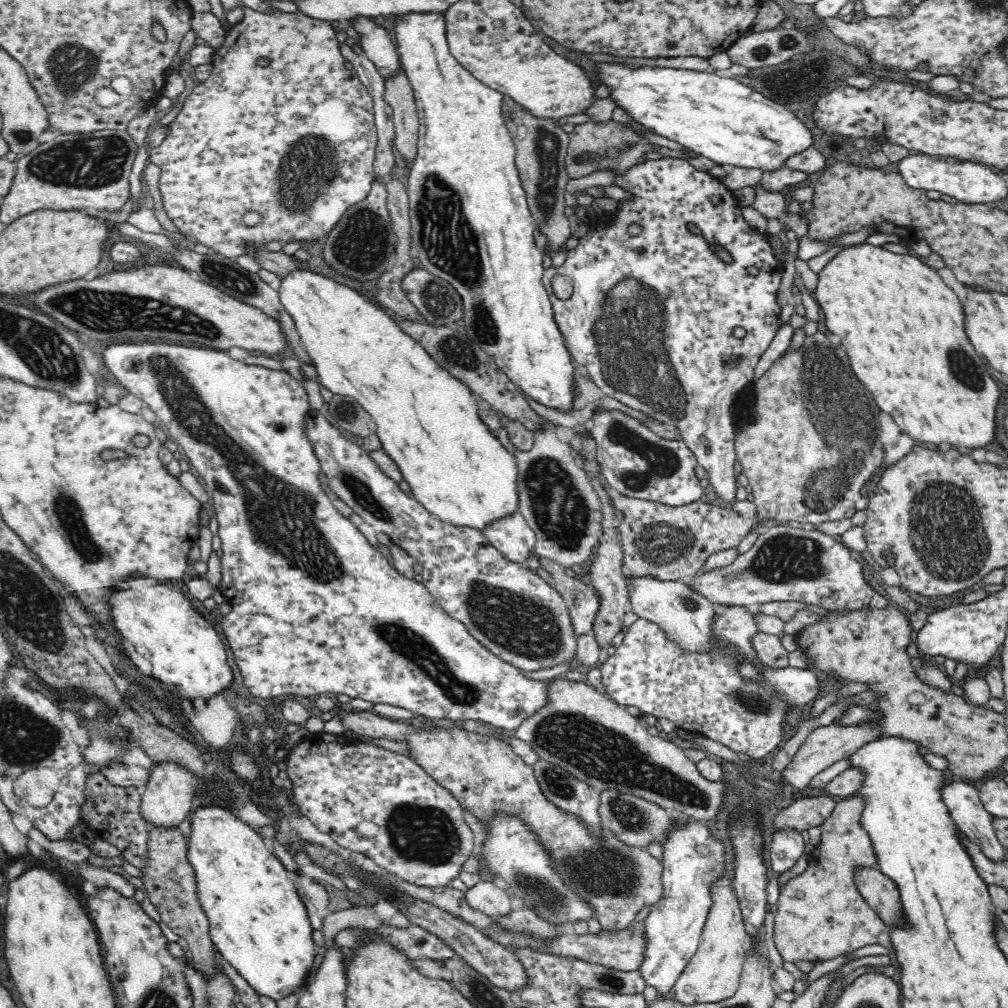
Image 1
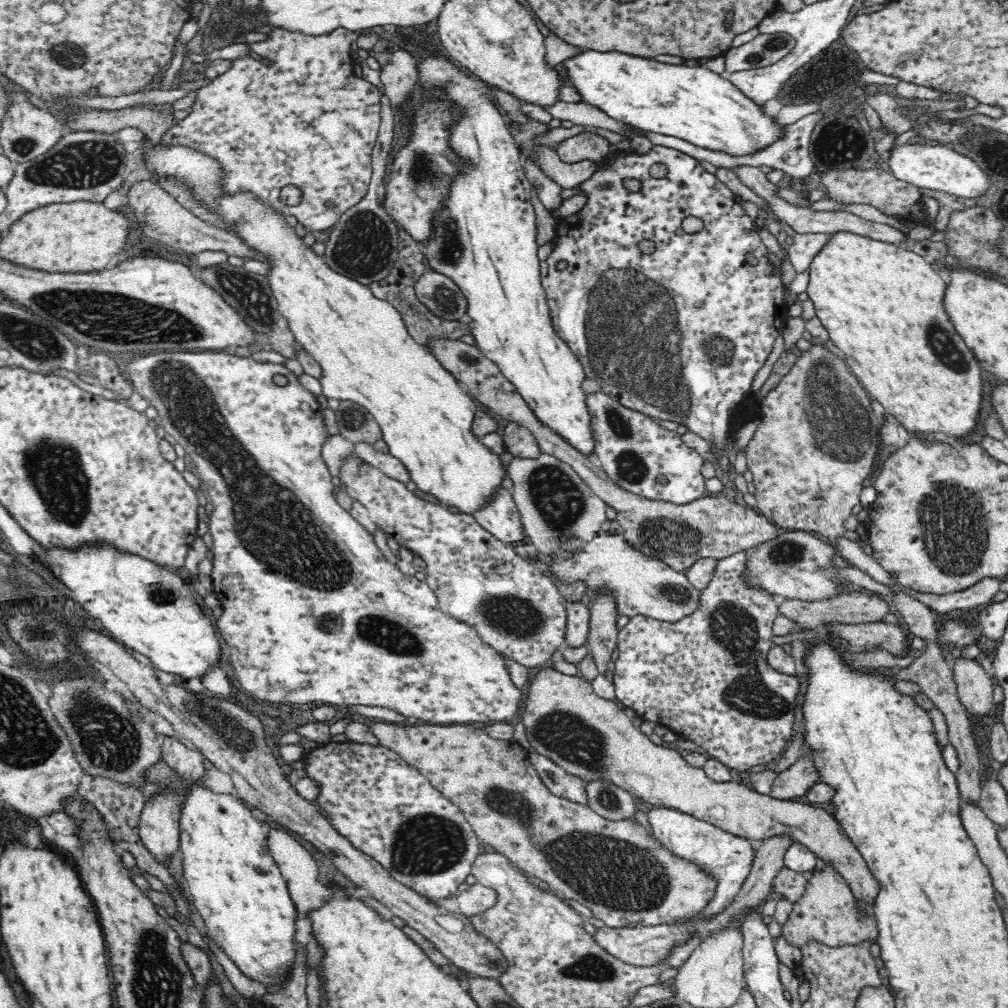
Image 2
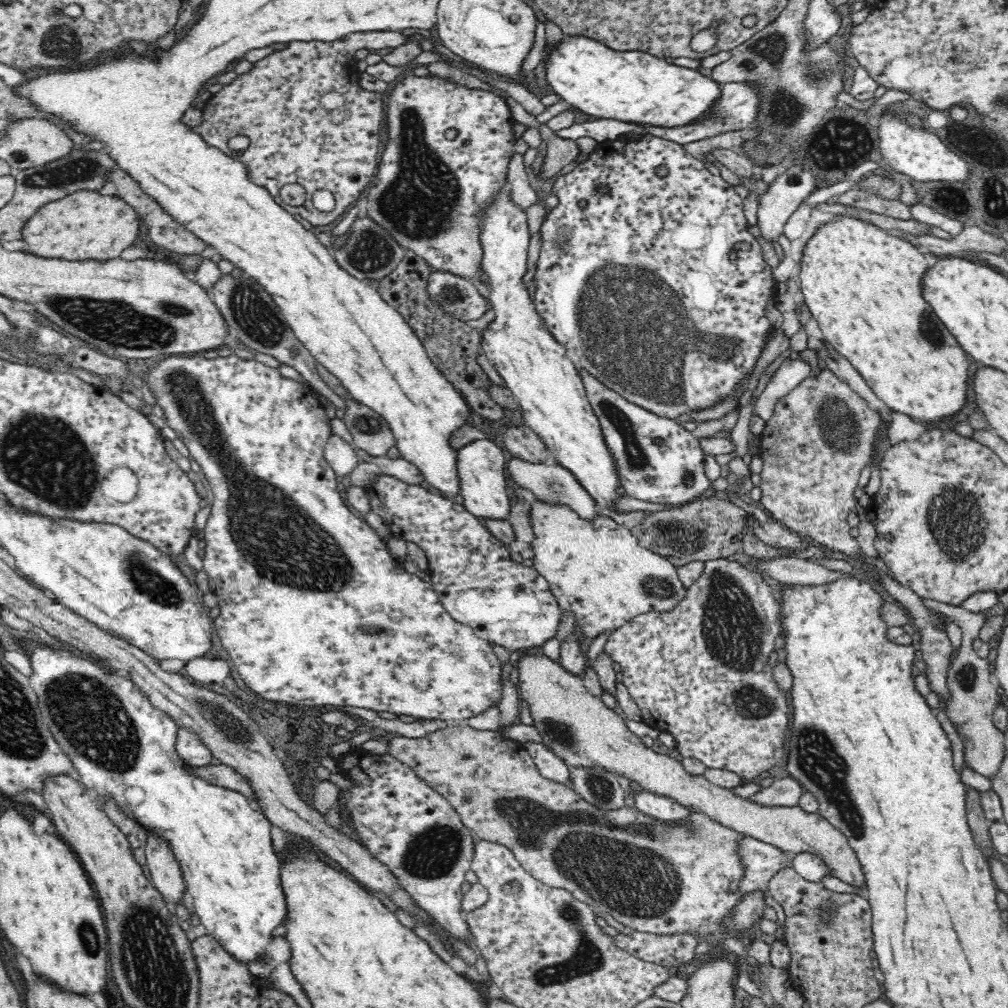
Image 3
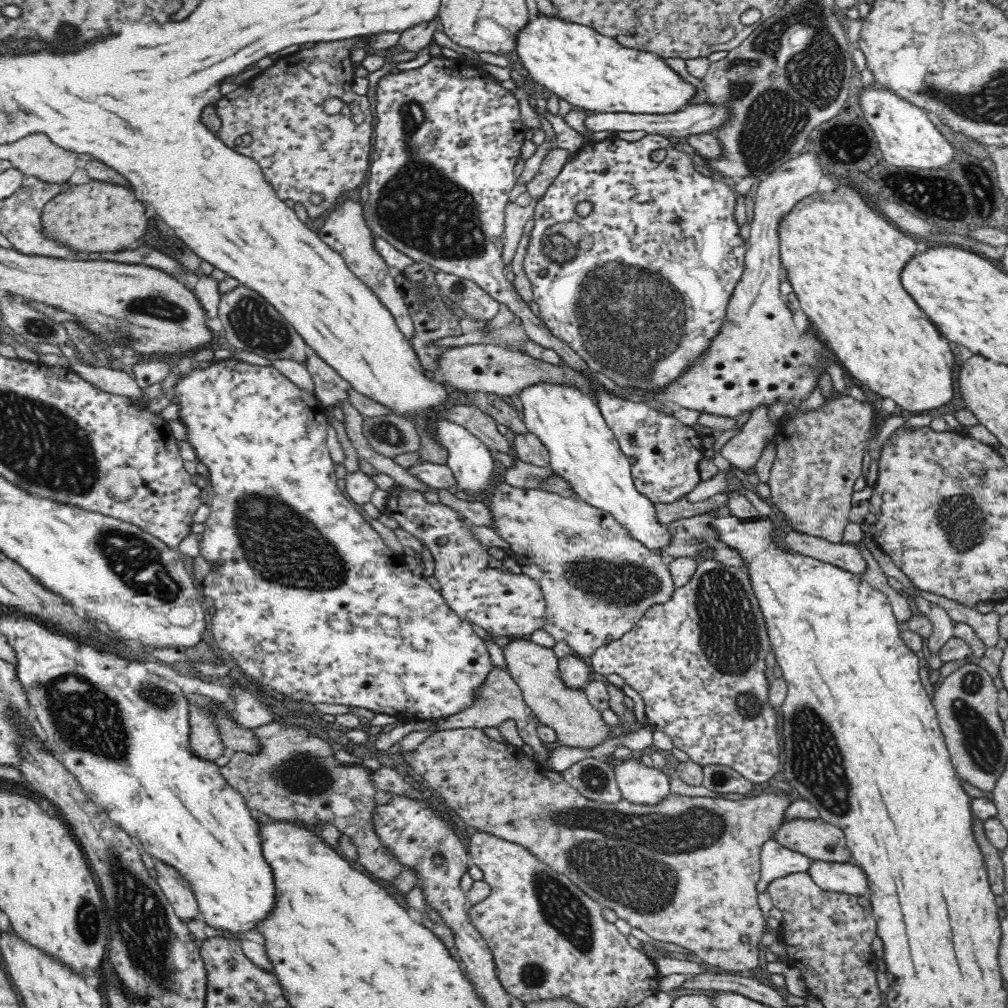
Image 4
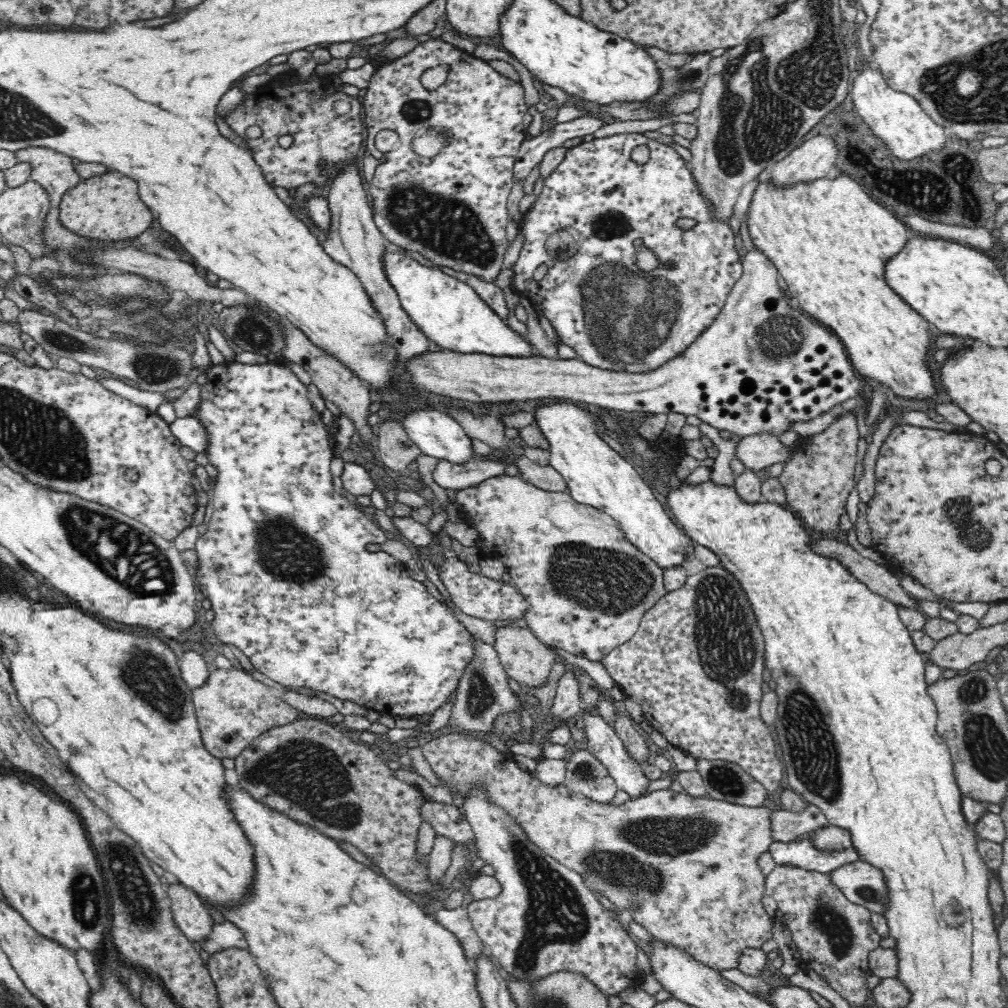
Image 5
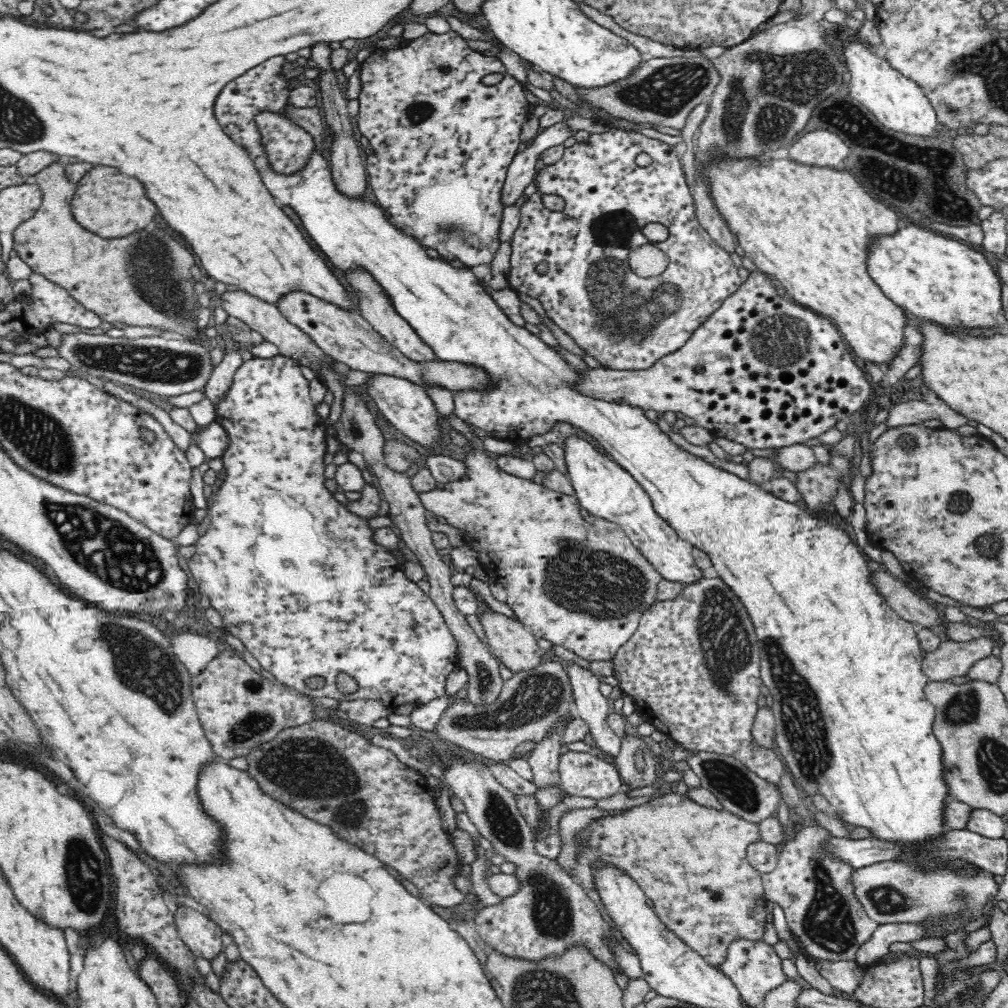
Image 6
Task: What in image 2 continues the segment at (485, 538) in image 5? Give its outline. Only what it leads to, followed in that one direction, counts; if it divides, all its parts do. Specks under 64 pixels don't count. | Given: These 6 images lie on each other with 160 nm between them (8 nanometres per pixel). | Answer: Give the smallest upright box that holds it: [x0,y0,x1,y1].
[550,530,701,624]

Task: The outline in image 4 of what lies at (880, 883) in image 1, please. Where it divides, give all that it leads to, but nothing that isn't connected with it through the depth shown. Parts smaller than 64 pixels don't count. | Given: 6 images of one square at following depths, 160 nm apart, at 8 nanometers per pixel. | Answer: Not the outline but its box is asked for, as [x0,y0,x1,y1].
[503,638,851,863]

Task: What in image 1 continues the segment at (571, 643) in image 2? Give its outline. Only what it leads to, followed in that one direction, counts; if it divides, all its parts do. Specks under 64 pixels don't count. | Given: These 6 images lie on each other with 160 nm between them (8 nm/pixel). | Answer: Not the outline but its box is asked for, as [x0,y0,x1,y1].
[541,559,600,635]

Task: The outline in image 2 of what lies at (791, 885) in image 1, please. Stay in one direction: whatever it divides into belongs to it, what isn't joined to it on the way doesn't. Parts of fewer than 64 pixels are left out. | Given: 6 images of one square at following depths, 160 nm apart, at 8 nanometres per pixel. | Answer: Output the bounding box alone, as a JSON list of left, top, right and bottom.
[781,862,879,949]

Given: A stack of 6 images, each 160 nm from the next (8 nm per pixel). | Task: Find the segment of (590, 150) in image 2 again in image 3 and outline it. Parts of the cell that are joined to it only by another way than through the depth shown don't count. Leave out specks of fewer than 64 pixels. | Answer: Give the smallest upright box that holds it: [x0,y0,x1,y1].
[540,128,581,178]

